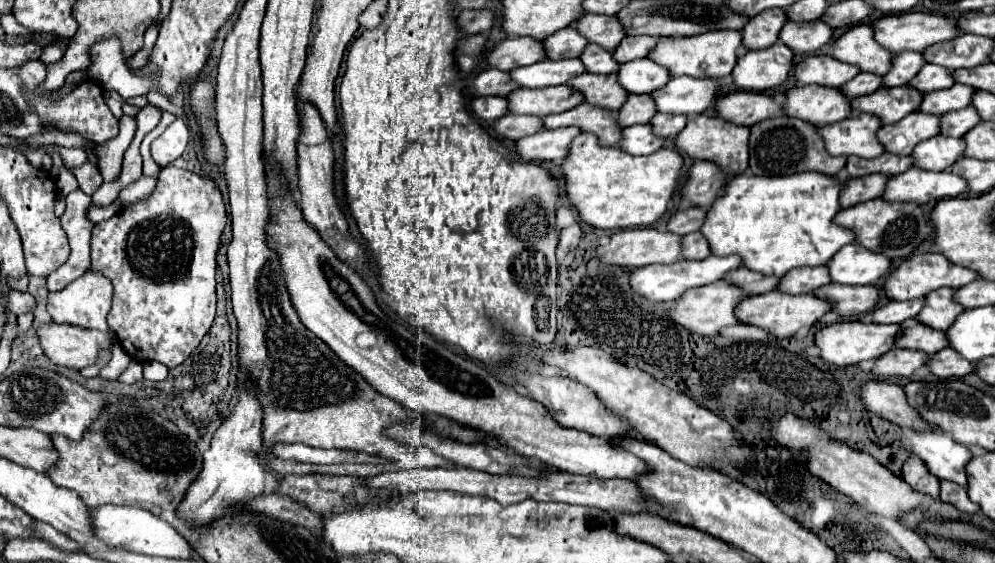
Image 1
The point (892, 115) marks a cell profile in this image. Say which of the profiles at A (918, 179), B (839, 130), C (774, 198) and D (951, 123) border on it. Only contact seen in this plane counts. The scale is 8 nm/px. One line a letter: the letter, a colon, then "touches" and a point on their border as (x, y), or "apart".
A: apart
B: touches (869, 113)
C: apart
D: apart

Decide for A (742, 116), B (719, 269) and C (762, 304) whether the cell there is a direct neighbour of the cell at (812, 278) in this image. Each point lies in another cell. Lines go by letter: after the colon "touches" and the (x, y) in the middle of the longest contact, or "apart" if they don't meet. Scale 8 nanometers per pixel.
A: apart
B: apart
C: touches (792, 294)

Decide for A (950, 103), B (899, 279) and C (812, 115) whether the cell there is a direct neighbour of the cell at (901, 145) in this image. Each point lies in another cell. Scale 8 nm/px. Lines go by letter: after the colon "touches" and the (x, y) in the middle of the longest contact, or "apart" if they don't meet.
A: touches (928, 113)
B: apart
C: apart

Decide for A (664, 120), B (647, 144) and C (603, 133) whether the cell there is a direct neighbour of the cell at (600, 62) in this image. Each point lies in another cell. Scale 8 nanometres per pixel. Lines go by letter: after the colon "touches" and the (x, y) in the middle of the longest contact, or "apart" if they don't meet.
A: apart
B: apart
C: apart

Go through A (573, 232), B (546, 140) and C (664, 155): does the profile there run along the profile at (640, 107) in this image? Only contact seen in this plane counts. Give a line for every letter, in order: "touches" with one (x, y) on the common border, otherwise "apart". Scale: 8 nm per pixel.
A: apart
B: apart
C: apart

